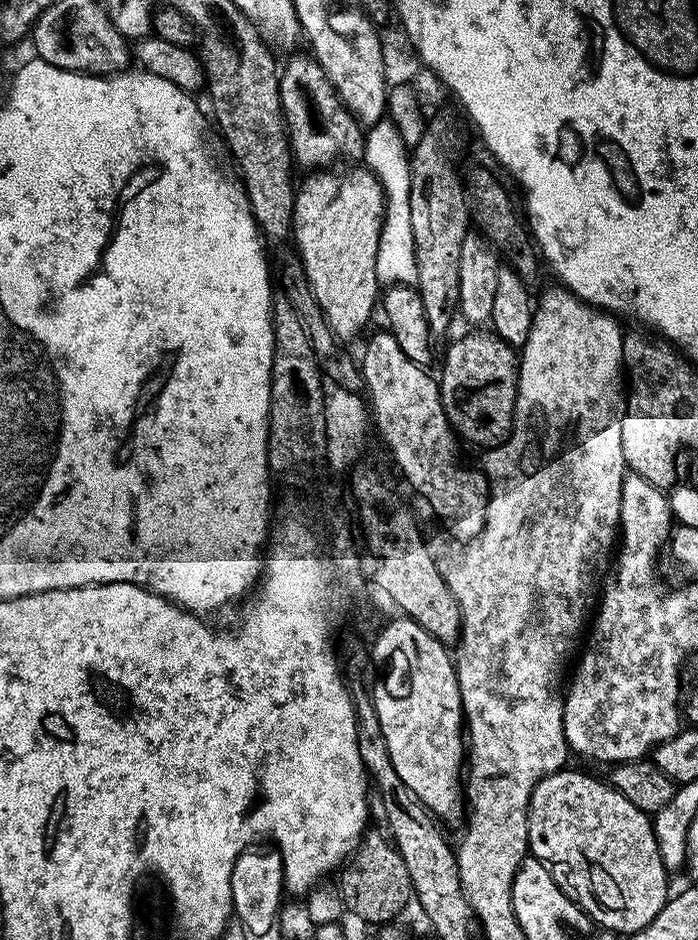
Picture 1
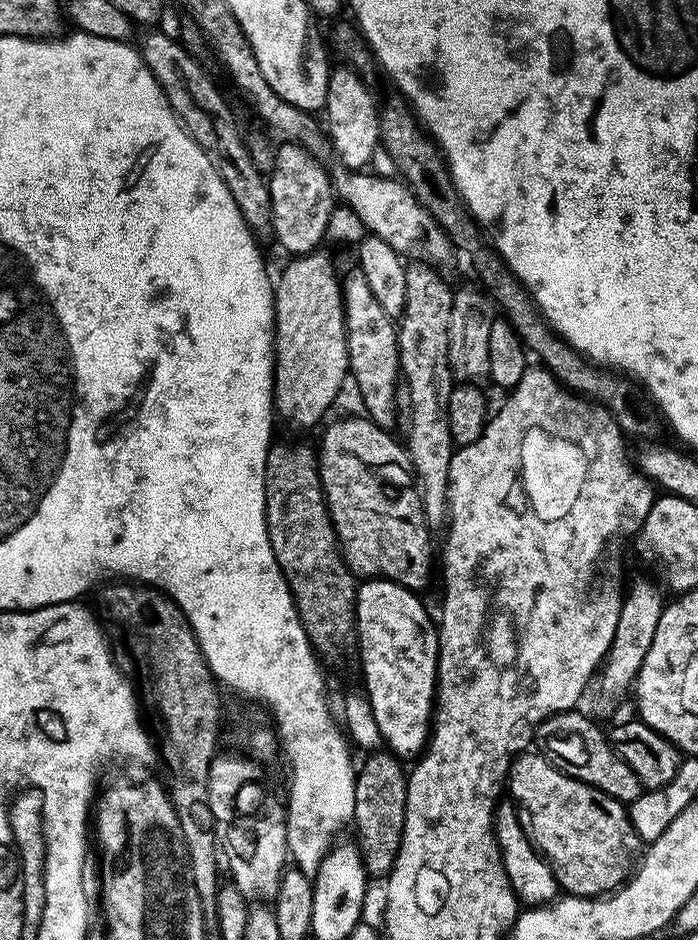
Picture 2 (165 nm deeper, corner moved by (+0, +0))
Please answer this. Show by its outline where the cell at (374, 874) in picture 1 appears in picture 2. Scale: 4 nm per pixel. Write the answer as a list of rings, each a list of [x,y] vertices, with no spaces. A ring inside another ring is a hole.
[[[376,750],[364,760],[364,765],[359,765],[356,772],[356,789],[354,790],[354,814],[352,815],[352,824],[356,828],[356,837],[354,843],[360,852],[360,861],[364,864],[365,873],[369,877],[380,876],[387,877],[391,872],[396,855],[400,849],[400,839],[404,829],[404,807],[406,806],[406,783],[405,769],[400,769],[401,761],[393,756],[387,750]]]

